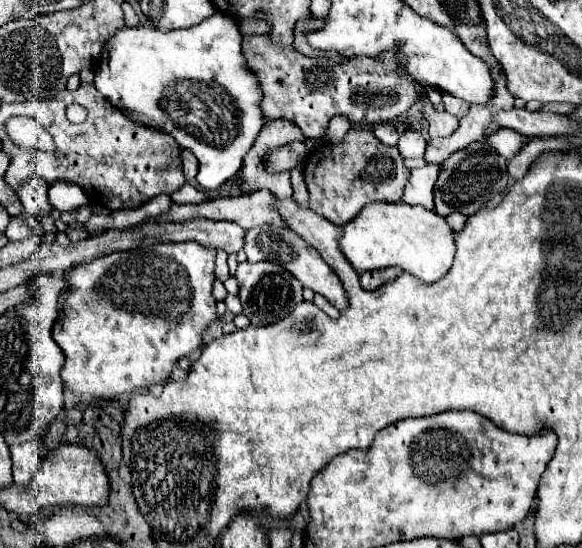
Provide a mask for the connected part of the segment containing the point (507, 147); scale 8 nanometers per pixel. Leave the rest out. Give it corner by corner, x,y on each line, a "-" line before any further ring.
500,129
498,133
494,133
492,137
490,137
490,147
494,147
504,159
514,159
518,153
520,153
520,149
528,143
530,139
528,137
524,137
524,135
520,135
518,131
508,131
508,129

